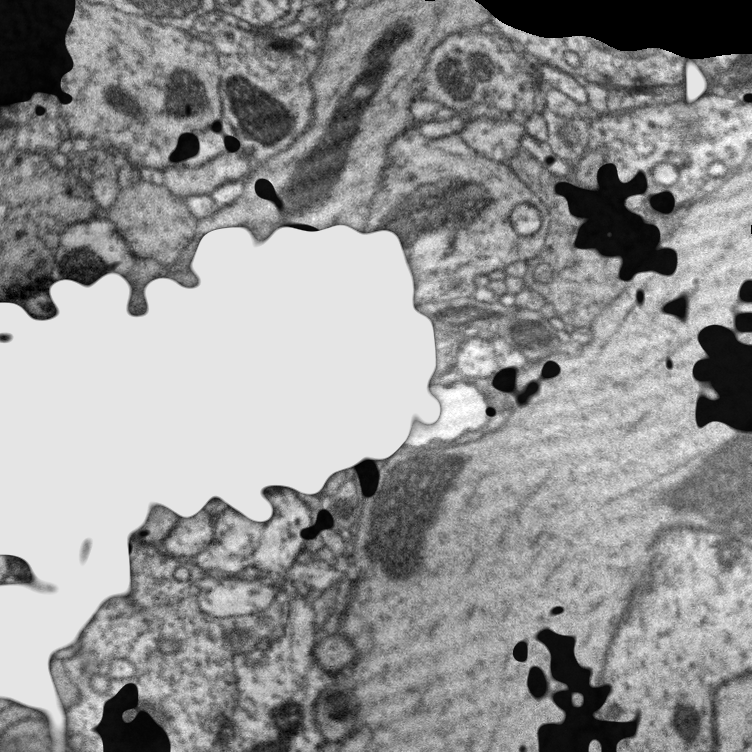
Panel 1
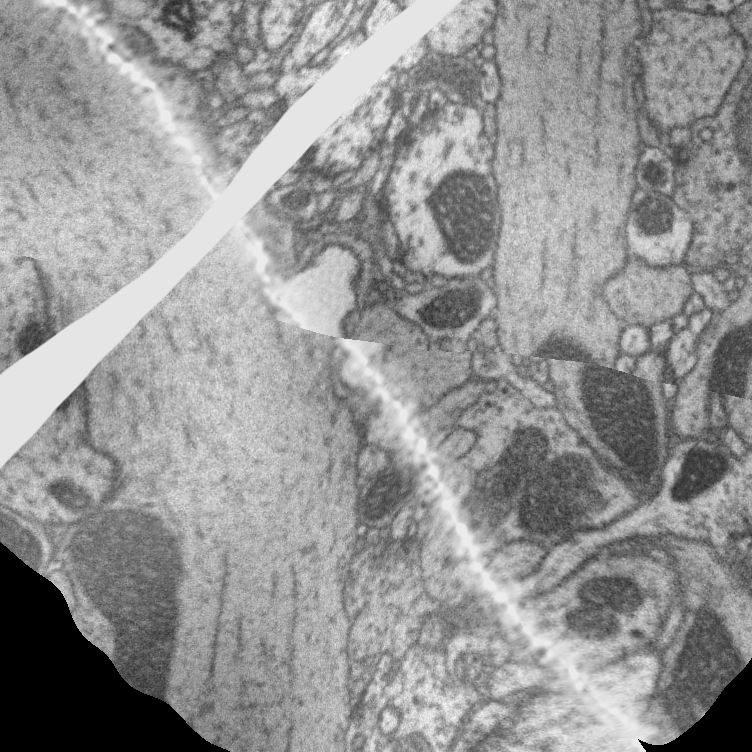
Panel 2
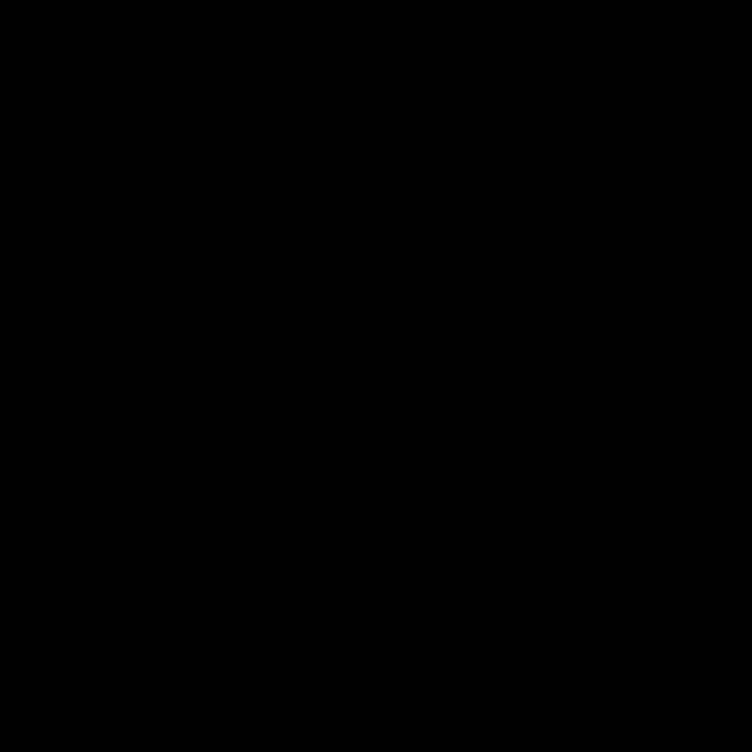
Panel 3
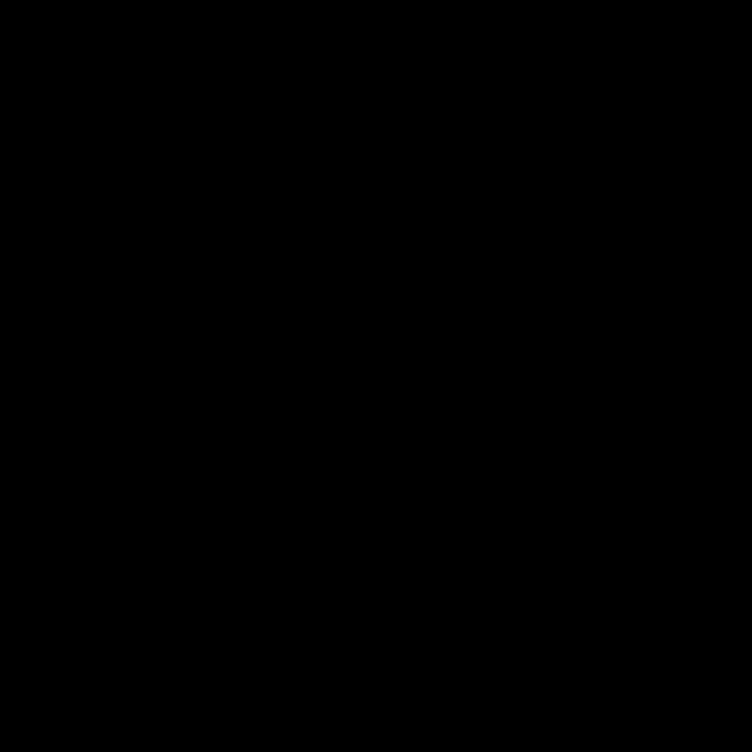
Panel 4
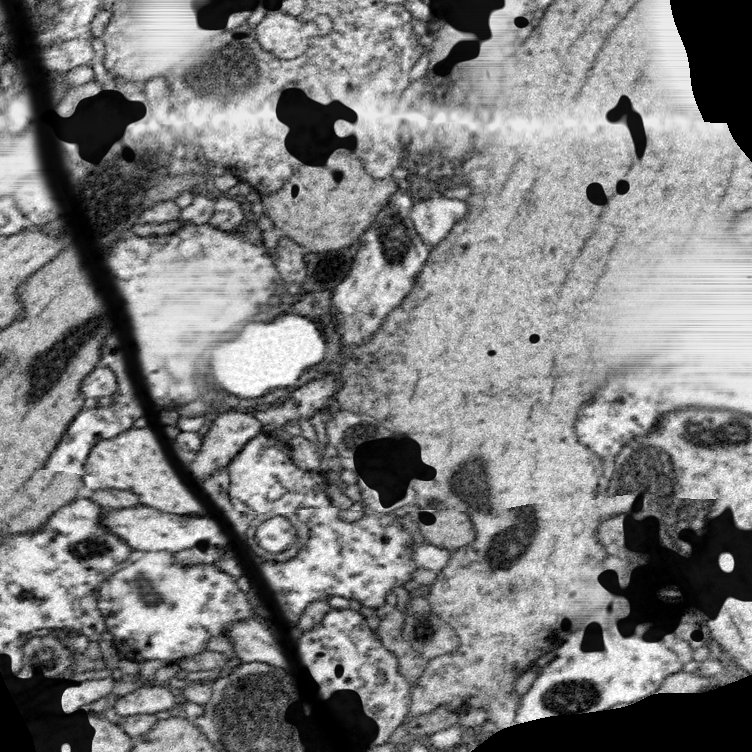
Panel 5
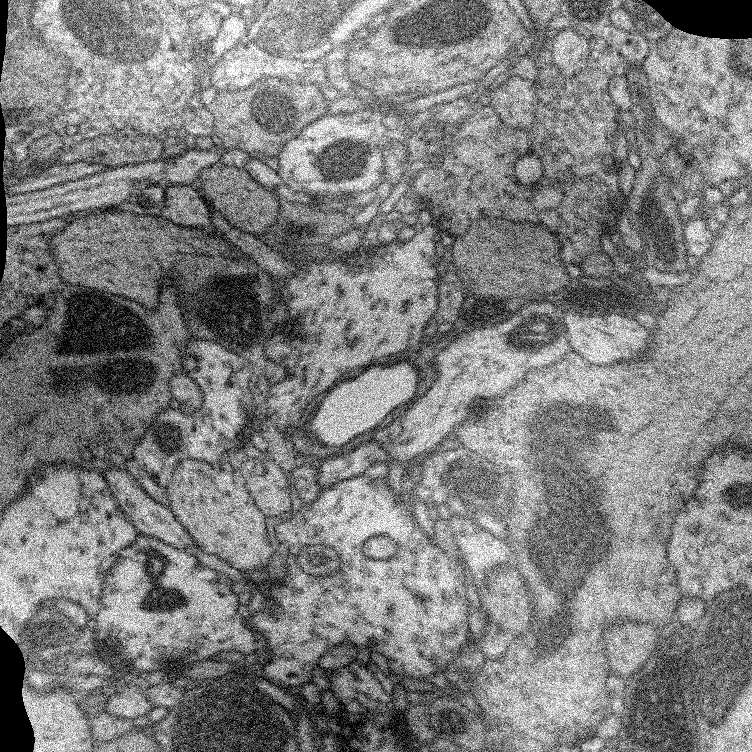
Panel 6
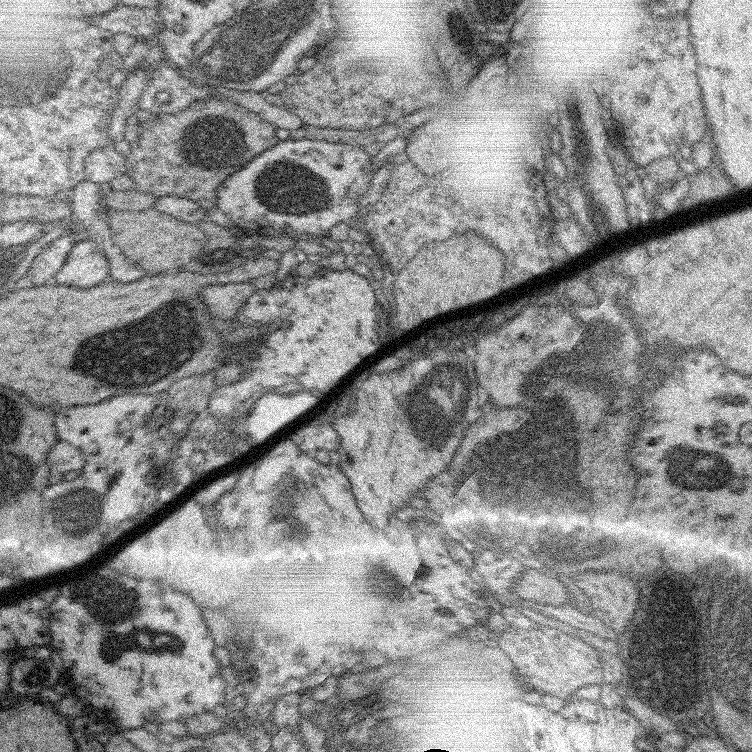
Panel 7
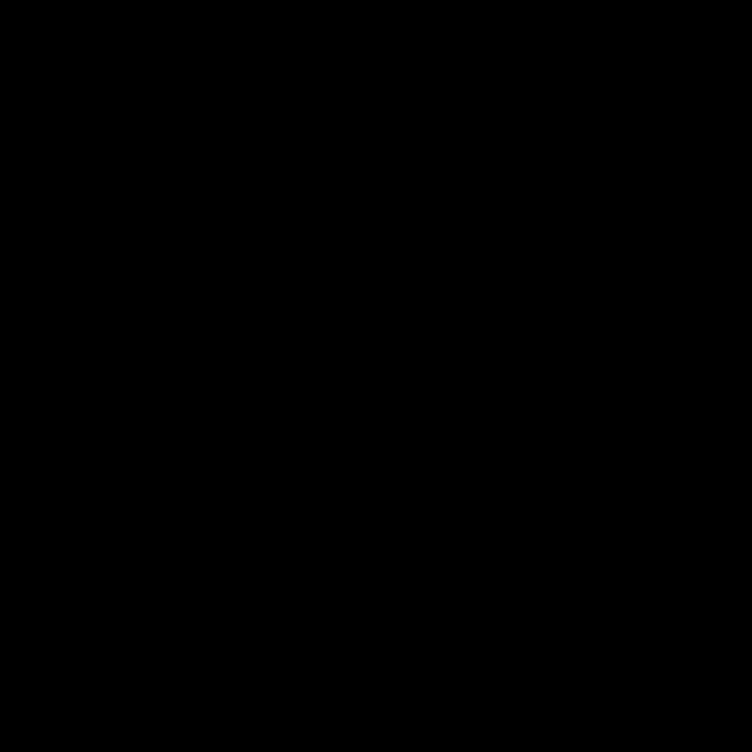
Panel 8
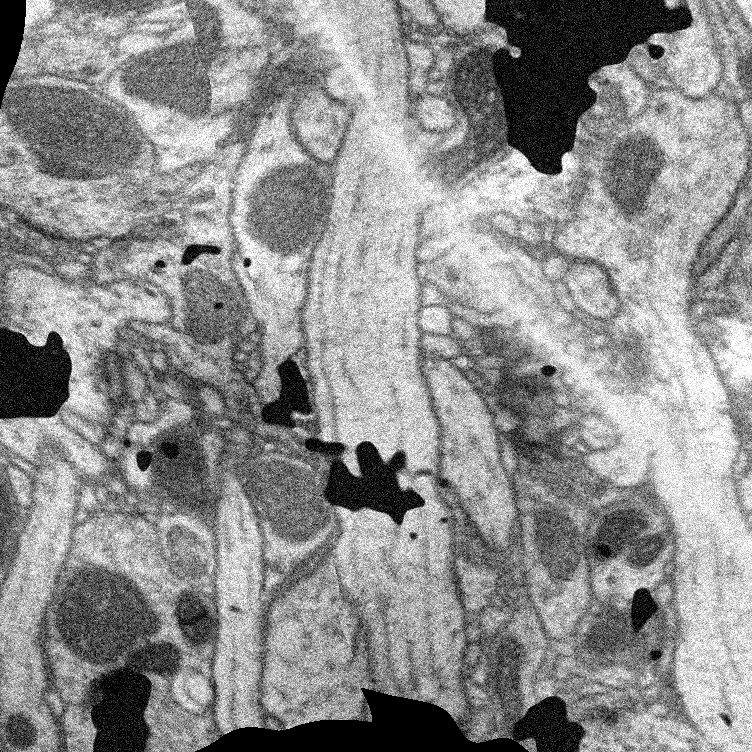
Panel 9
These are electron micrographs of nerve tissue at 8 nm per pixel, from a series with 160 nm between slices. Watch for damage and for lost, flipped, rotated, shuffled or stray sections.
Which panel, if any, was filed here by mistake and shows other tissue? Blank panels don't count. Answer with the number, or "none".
9

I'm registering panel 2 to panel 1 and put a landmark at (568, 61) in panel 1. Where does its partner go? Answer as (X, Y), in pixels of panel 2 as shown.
(535, 721)

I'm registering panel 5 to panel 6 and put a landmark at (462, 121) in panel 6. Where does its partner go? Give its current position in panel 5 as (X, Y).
(223, 80)

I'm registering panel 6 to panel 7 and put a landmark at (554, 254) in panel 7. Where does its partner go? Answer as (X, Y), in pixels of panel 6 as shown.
(617, 241)

